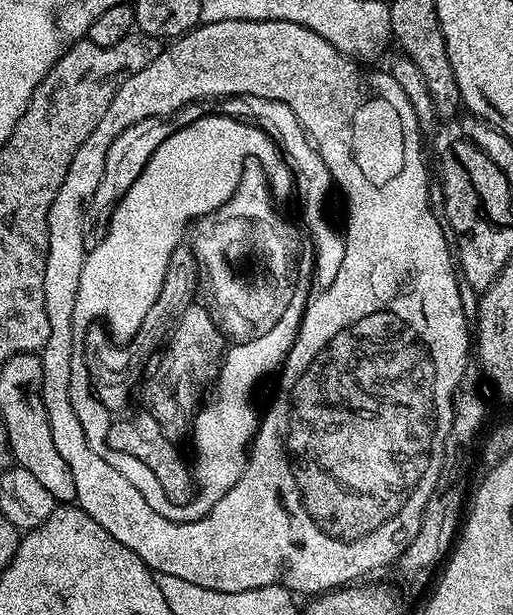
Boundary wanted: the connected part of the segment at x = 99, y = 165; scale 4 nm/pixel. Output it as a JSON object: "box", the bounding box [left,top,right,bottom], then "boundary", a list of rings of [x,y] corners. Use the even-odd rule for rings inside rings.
{"box":[39,20,470,597],"boundary":[[[226,20],[226,21],[218,21],[218,22],[217,22],[217,23],[203,23],[203,22],[201,22],[201,23],[200,23],[200,24],[199,24],[199,25],[197,25],[197,26],[195,26],[195,27],[193,27],[193,28],[192,28],[192,30],[191,30],[191,31],[189,31],[189,32],[188,32],[188,34],[186,34],[186,35],[181,35],[181,36],[180,36],[180,38],[179,38],[179,39],[177,39],[177,40],[175,40],[175,41],[172,41],[172,42],[169,42],[169,43],[168,43],[168,44],[167,44],[167,46],[165,46],[165,47],[164,47],[164,48],[163,48],[163,49],[161,49],[161,50],[160,50],[160,52],[159,52],[159,53],[158,53],[158,57],[154,57],[154,61],[150,61],[150,65],[146,65],[146,69],[141,69],[141,70],[140,70],[140,72],[138,72],[138,73],[134,73],[134,77],[130,77],[130,78],[129,78],[129,79],[127,79],[127,80],[126,80],[126,82],[124,82],[124,83],[123,83],[123,85],[121,85],[121,86],[120,86],[120,88],[119,88],[119,89],[118,89],[118,93],[114,93],[114,101],[110,101],[110,105],[109,105],[109,106],[108,106],[108,108],[107,108],[107,109],[106,109],[106,113],[105,113],[105,114],[104,114],[104,116],[103,116],[103,117],[102,117],[102,121],[98,121],[98,125],[94,125],[94,133],[90,133],[90,137],[86,137],[86,141],[82,141],[82,145],[78,145],[78,153],[74,153],[74,161],[70,161],[70,169],[69,169],[69,170],[68,170],[68,172],[67,172],[67,173],[66,173],[66,181],[62,181],[62,189],[58,189],[58,197],[54,197],[54,205],[50,205],[50,213],[49,213],[49,214],[48,214],[48,256],[47,256],[47,257],[46,257],[46,281],[45,281],[45,282],[44,282],[44,292],[45,292],[45,293],[46,293],[46,317],[50,317],[50,337],[46,337],[46,345],[45,345],[45,346],[44,346],[44,350],[43,350],[43,351],[41,351],[41,352],[39,352],[39,357],[40,357],[40,360],[41,360],[41,361],[42,361],[42,389],[41,389],[41,390],[40,390],[40,392],[41,392],[41,393],[42,393],[42,401],[43,401],[43,402],[44,402],[44,404],[45,404],[45,405],[46,405],[46,417],[47,417],[47,418],[48,418],[48,420],[49,420],[49,421],[50,421],[50,433],[51,433],[51,434],[52,434],[52,435],[53,435],[53,436],[54,436],[54,449],[58,449],[58,454],[60,454],[60,455],[61,455],[61,457],[63,457],[63,459],[65,459],[65,461],[66,461],[66,465],[70,465],[70,473],[71,473],[71,475],[72,475],[72,476],[73,476],[73,477],[74,477],[74,489],[75,489],[75,490],[76,490],[76,503],[77,503],[77,504],[78,504],[78,506],[79,506],[79,507],[81,507],[81,509],[82,509],[82,510],[84,510],[84,511],[85,511],[85,512],[86,512],[86,513],[90,513],[90,517],[94,517],[94,521],[98,521],[98,525],[102,525],[102,529],[106,529],[106,533],[110,533],[110,537],[114,537],[114,541],[122,541],[122,545],[126,545],[126,549],[130,549],[130,550],[131,550],[131,551],[132,551],[132,552],[133,552],[133,553],[135,553],[135,554],[136,554],[136,556],[138,556],[138,558],[139,558],[139,559],[140,559],[140,560],[141,560],[141,561],[143,561],[143,562],[144,562],[144,563],[145,563],[145,565],[147,565],[147,567],[148,567],[148,568],[150,568],[150,570],[151,570],[151,571],[152,571],[152,572],[154,572],[154,573],[170,573],[170,574],[171,574],[171,575],[172,575],[172,576],[173,576],[173,577],[182,577],[182,578],[184,578],[184,580],[185,580],[185,581],[190,581],[190,582],[192,582],[192,583],[193,583],[193,584],[194,584],[194,585],[202,585],[202,586],[203,586],[203,587],[205,587],[205,588],[206,588],[206,589],[218,589],[218,590],[219,590],[219,591],[221,591],[221,592],[222,592],[222,593],[238,593],[238,592],[239,592],[239,591],[245,591],[245,590],[246,590],[246,589],[258,589],[258,588],[259,588],[259,587],[265,587],[265,586],[266,586],[266,585],[274,585],[274,584],[275,584],[275,583],[278,583],[278,584],[280,584],[280,586],[282,586],[282,587],[286,587],[286,588],[288,588],[288,590],[289,590],[289,591],[291,591],[291,592],[293,592],[293,593],[301,593],[301,592],[300,592],[300,591],[305,591],[305,593],[306,593],[306,594],[308,594],[308,597],[315,597],[315,596],[317,596],[317,595],[319,595],[319,594],[321,594],[321,593],[323,593],[323,592],[326,592],[326,591],[330,591],[330,590],[333,590],[333,589],[335,589],[335,588],[337,588],[337,587],[342,587],[342,586],[345,586],[345,585],[348,585],[348,584],[351,584],[351,583],[352,583],[352,582],[353,582],[353,581],[360,581],[360,580],[363,580],[363,579],[360,579],[360,578],[362,578],[362,577],[363,577],[363,575],[368,575],[368,574],[370,574],[370,573],[371,573],[371,571],[376,571],[376,570],[378,570],[378,569],[379,569],[379,567],[384,567],[384,566],[386,566],[386,565],[387,565],[387,563],[392,563],[392,564],[395,564],[395,563],[396,563],[396,562],[397,562],[397,560],[399,560],[399,558],[400,558],[400,556],[401,556],[401,555],[403,555],[403,553],[404,553],[404,551],[405,551],[405,549],[407,549],[407,548],[408,548],[408,546],[409,546],[409,545],[410,545],[410,541],[414,541],[414,537],[415,537],[415,536],[416,536],[416,534],[417,534],[417,533],[418,533],[418,529],[419,529],[419,528],[420,528],[420,522],[421,522],[421,521],[422,521],[422,513],[423,513],[423,512],[424,512],[424,510],[425,510],[425,509],[426,509],[426,501],[430,501],[430,493],[434,493],[434,485],[435,485],[435,484],[436,484],[436,482],[437,482],[437,481],[438,481],[438,473],[439,473],[439,472],[440,472],[440,466],[441,466],[441,465],[442,465],[442,453],[443,453],[443,452],[444,452],[444,446],[445,446],[445,445],[446,445],[446,437],[447,437],[447,436],[448,436],[448,434],[449,434],[449,433],[450,433],[450,421],[451,421],[451,420],[452,420],[452,398],[454,398],[454,397],[455,397],[455,396],[456,396],[456,387],[457,387],[457,385],[458,385],[458,384],[459,384],[459,383],[460,383],[460,382],[461,382],[461,381],[462,381],[462,377],[463,377],[463,376],[464,376],[464,372],[465,372],[465,371],[467,371],[467,370],[469,370],[469,367],[470,367],[470,363],[468,363],[468,355],[469,355],[469,359],[470,359],[470,320],[469,320],[469,319],[468,319],[468,318],[466,318],[466,316],[464,316],[464,310],[463,310],[463,309],[462,309],[462,297],[458,297],[458,271],[457,271],[457,268],[456,268],[456,267],[455,267],[455,266],[454,266],[454,255],[453,255],[453,252],[452,252],[452,251],[451,251],[451,250],[450,250],[450,239],[449,239],[449,236],[448,236],[448,235],[447,235],[447,234],[446,234],[446,231],[445,231],[445,228],[444,228],[444,227],[443,227],[443,226],[442,226],[442,223],[441,223],[441,220],[440,220],[440,219],[439,219],[439,218],[438,218],[438,215],[437,215],[437,219],[438,219],[438,220],[436,220],[436,215],[435,215],[435,213],[434,213],[434,212],[432,212],[432,203],[431,203],[431,201],[430,201],[430,200],[428,200],[428,167],[427,167],[427,165],[426,165],[426,164],[424,164],[424,155],[423,155],[423,153],[422,153],[422,152],[420,152],[420,142],[422,142],[422,136],[421,136],[421,134],[420,134],[420,129],[419,129],[419,121],[418,121],[418,119],[417,119],[417,118],[416,118],[416,117],[415,117],[415,113],[414,113],[414,108],[413,108],[413,106],[412,106],[412,105],[411,105],[411,103],[410,103],[410,100],[409,100],[409,98],[408,98],[408,97],[406,97],[406,93],[404,93],[404,92],[403,92],[403,89],[402,89],[402,86],[400,86],[400,85],[398,85],[398,83],[397,83],[397,82],[396,82],[396,81],[395,81],[395,79],[394,79],[394,77],[393,77],[393,76],[392,76],[392,75],[391,75],[391,74],[389,74],[389,72],[388,72],[388,71],[387,71],[387,70],[384,70],[384,69],[382,69],[382,71],[367,71],[367,69],[369,69],[369,68],[368,68],[368,67],[367,67],[367,66],[364,66],[364,65],[361,65],[361,64],[360,64],[360,63],[359,63],[359,62],[357,62],[357,60],[355,60],[355,59],[351,59],[351,58],[348,58],[348,56],[346,56],[346,55],[344,55],[344,54],[343,54],[343,53],[342,53],[342,52],[339,52],[339,51],[338,51],[338,49],[337,49],[337,48],[335,48],[335,47],[334,47],[334,45],[332,45],[332,44],[330,44],[330,42],[329,42],[329,41],[326,41],[326,40],[324,40],[324,39],[323,39],[323,38],[322,38],[322,37],[321,37],[321,36],[319,36],[319,35],[318,35],[318,33],[316,33],[316,32],[312,32],[312,31],[311,31],[311,30],[310,30],[310,29],[308,29],[308,28],[306,28],[306,27],[304,27],[304,26],[303,26],[303,25],[302,25],[302,24],[294,24],[294,23],[291,23],[291,22],[290,22],[290,21],[288,21],[288,20]],[[250,95],[272,95],[272,96],[268,96],[268,97],[271,97],[271,98],[272,98],[272,99],[273,99],[273,100],[275,100],[275,102],[277,102],[277,103],[285,103],[285,104],[286,104],[286,105],[290,105],[290,109],[294,109],[294,113],[295,113],[295,114],[296,114],[296,116],[297,116],[297,117],[298,117],[298,121],[302,121],[302,125],[303,125],[303,126],[304,126],[304,127],[305,127],[305,129],[306,129],[306,130],[307,130],[307,131],[308,131],[308,136],[310,136],[310,138],[312,138],[312,141],[313,141],[313,143],[315,143],[315,145],[316,145],[316,147],[317,147],[317,149],[318,149],[318,150],[319,150],[319,151],[320,151],[320,156],[321,156],[321,157],[322,157],[322,161],[326,161],[326,169],[330,169],[330,173],[331,173],[331,174],[332,174],[332,181],[333,181],[333,184],[335,184],[335,186],[336,186],[336,187],[337,187],[337,188],[338,188],[338,191],[341,191],[341,193],[342,193],[342,194],[344,194],[344,199],[345,199],[345,201],[346,201],[346,202],[348,202],[348,231],[347,231],[347,230],[345,230],[345,231],[344,231],[344,232],[343,232],[343,236],[344,236],[344,256],[343,256],[343,257],[342,257],[342,265],[341,265],[341,266],[340,266],[340,268],[339,268],[339,269],[338,269],[338,277],[334,277],[334,281],[333,281],[333,283],[332,283],[332,284],[330,284],[330,286],[329,286],[329,287],[325,287],[325,288],[323,288],[323,290],[321,290],[321,291],[320,291],[320,292],[319,292],[319,294],[317,294],[317,295],[320,295],[320,296],[318,296],[318,297],[317,297],[317,299],[316,299],[316,300],[314,300],[314,301],[313,301],[313,303],[312,303],[312,304],[310,304],[310,305],[309,305],[309,307],[308,307],[308,308],[306,308],[306,309],[305,309],[305,311],[304,311],[304,320],[302,320],[302,321],[301,321],[301,323],[300,323],[300,332],[299,332],[299,331],[298,331],[298,330],[297,330],[297,331],[296,331],[296,332],[295,332],[295,335],[294,335],[294,338],[293,338],[293,340],[292,340],[292,348],[291,348],[291,349],[290,349],[290,350],[288,350],[288,357],[287,357],[287,359],[285,359],[285,360],[284,360],[284,362],[283,362],[283,364],[282,364],[282,370],[281,370],[281,371],[280,371],[280,372],[279,372],[279,375],[280,375],[280,374],[281,374],[281,375],[280,375],[280,388],[278,388],[278,389],[277,389],[277,391],[276,391],[276,400],[274,400],[274,401],[273,401],[273,403],[272,403],[272,408],[270,408],[270,409],[269,409],[269,411],[268,411],[268,412],[266,412],[266,413],[265,413],[265,415],[262,415],[262,422],[261,422],[261,423],[260,423],[260,424],[259,424],[259,427],[258,427],[258,430],[257,430],[257,431],[256,431],[256,432],[255,432],[255,435],[254,435],[254,438],[253,438],[253,439],[252,439],[252,440],[251,440],[251,443],[250,443],[250,450],[249,450],[249,451],[248,451],[248,452],[247,452],[247,455],[246,455],[246,462],[245,462],[245,465],[244,465],[244,472],[242,472],[242,474],[241,474],[241,475],[240,475],[240,476],[239,476],[239,477],[238,477],[238,481],[237,481],[237,482],[236,482],[236,483],[235,483],[235,485],[234,485],[234,486],[232,486],[232,487],[231,487],[231,489],[229,489],[229,491],[228,491],[228,492],[227,492],[227,493],[226,493],[226,497],[222,497],[222,498],[221,498],[221,499],[220,499],[220,500],[219,500],[219,501],[217,501],[217,502],[216,502],[216,503],[215,503],[215,505],[214,505],[214,506],[212,506],[212,507],[211,507],[211,509],[210,509],[210,510],[208,510],[208,514],[206,514],[206,515],[203,515],[203,516],[202,516],[202,517],[201,517],[201,519],[195,519],[195,520],[194,520],[194,521],[190,521],[190,522],[189,522],[189,523],[175,523],[175,522],[174,522],[174,521],[170,521],[170,520],[169,520],[169,519],[167,519],[167,518],[166,518],[166,517],[162,517],[162,513],[154,513],[154,509],[150,509],[150,504],[149,504],[149,503],[148,503],[148,502],[146,502],[146,500],[145,500],[145,499],[143,499],[143,498],[142,498],[142,493],[138,493],[138,489],[134,489],[134,485],[130,485],[130,481],[126,481],[126,477],[122,477],[122,473],[118,473],[118,469],[113,469],[113,467],[112,467],[112,466],[110,466],[110,465],[106,465],[106,461],[102,461],[102,457],[98,457],[98,453],[94,453],[94,449],[90,449],[90,444],[89,444],[89,443],[87,443],[87,442],[86,442],[86,433],[82,433],[82,424],[81,424],[81,423],[80,423],[80,422],[79,422],[79,421],[78,421],[78,416],[76,416],[76,415],[75,415],[75,414],[74,414],[74,413],[72,413],[72,409],[71,409],[71,405],[70,405],[70,394],[69,394],[69,388],[70,388],[70,353],[72,353],[72,352],[73,352],[73,334],[72,334],[72,333],[71,333],[71,330],[72,330],[72,328],[73,328],[73,310],[74,310],[74,301],[75,301],[75,300],[76,300],[76,298],[77,298],[77,297],[78,297],[78,281],[82,281],[82,269],[83,269],[83,268],[84,268],[84,256],[85,256],[85,254],[86,254],[86,246],[85,246],[85,247],[84,247],[84,231],[85,231],[85,232],[86,232],[86,212],[87,212],[87,209],[88,209],[88,203],[89,203],[89,201],[90,201],[90,200],[91,200],[91,199],[92,199],[92,198],[93,198],[93,197],[94,197],[94,192],[95,192],[95,191],[97,191],[97,190],[98,190],[98,181],[102,181],[102,169],[106,169],[106,153],[107,153],[107,152],[108,152],[108,147],[109,147],[109,146],[110,146],[110,145],[114,145],[114,137],[118,137],[118,133],[122,133],[122,129],[126,129],[126,128],[127,128],[127,127],[129,127],[129,126],[130,126],[130,125],[134,125],[134,124],[135,124],[135,123],[137,123],[137,122],[138,122],[138,121],[142,121],[142,120],[143,120],[143,119],[151,119],[151,118],[153,118],[153,117],[159,117],[159,116],[161,116],[161,115],[171,115],[171,114],[173,114],[173,113],[176,113],[176,112],[179,112],[179,111],[180,111],[180,109],[179,109],[179,107],[184,107],[184,106],[185,106],[185,107],[184,107],[184,108],[187,108],[187,107],[188,107],[188,106],[189,106],[189,105],[191,105],[191,104],[193,104],[193,103],[195,103],[195,102],[197,102],[197,101],[208,101],[208,100],[211,100],[211,99],[212,99],[212,98],[213,98],[213,97],[252,97],[252,96],[250,96]]]}

